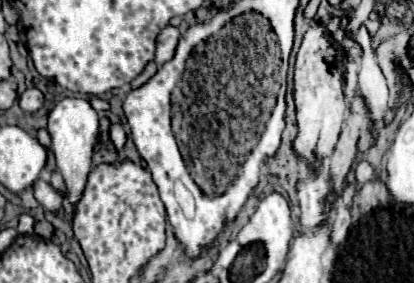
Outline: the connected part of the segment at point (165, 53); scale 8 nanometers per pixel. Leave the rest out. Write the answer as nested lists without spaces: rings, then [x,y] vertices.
[[[166,26],[166,28],[160,32],[158,44],[156,44],[156,60],[154,60],[158,66],[162,66],[162,64],[166,64],[168,60],[174,58],[178,40],[180,40],[180,32],[178,32],[178,28],[174,28],[174,26]]]

